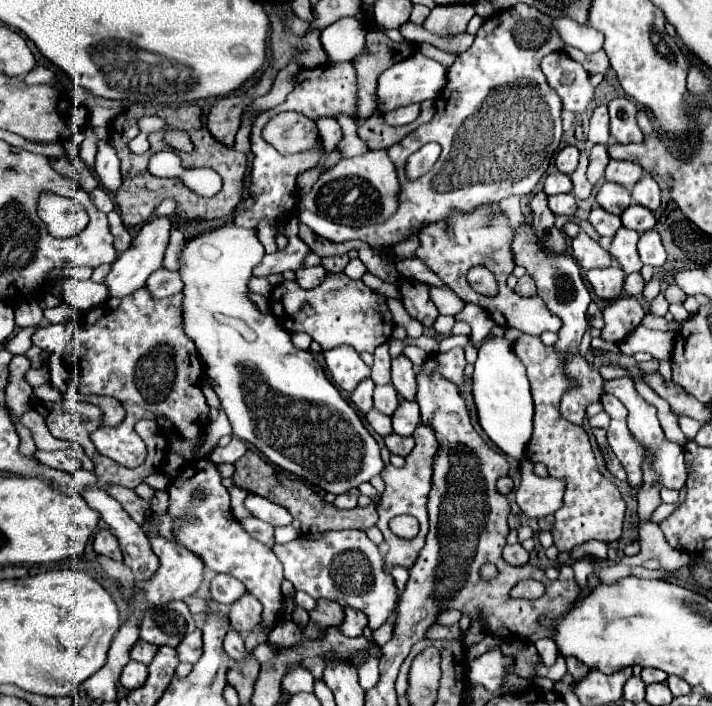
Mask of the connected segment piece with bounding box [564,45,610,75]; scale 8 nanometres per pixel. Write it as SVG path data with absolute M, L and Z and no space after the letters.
M566 45L564 51L566 51L574 61L582 63L590 75L596 75L596 73L602 73L602 75L604 75L604 73L610 69L610 65L608 65L608 55L606 55L604 51L596 51L596 53L592 53L592 55L586 55L586 53L582 53L580 49L570 47L570 45Z

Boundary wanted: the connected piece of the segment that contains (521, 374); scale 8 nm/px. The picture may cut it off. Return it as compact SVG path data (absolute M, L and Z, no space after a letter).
M496 325L490 335L494 337L478 349L478 359L472 373L472 395L478 423L500 451L504 451L508 457L522 459L528 439L532 435L534 417L530 383L522 361L512 351L512 343L504 337L504 329Z

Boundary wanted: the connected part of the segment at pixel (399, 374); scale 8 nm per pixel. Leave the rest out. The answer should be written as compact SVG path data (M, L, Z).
M404 355L392 359L392 385L396 387L396 391L400 393L402 399L414 401L414 397L416 397L416 373L414 373L412 361Z

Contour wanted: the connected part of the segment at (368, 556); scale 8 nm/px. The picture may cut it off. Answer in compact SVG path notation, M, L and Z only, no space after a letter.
M326 531L320 535L300 535L298 539L286 543L286 545L274 545L276 557L284 565L284 579L288 579L296 591L304 591L310 597L318 599L334 599L340 605L350 605L352 609L360 609L368 621L370 629L376 631L380 625L388 621L388 617L394 613L396 603L398 603L398 589L394 585L394 579L390 573L384 569L384 557L378 551L378 545L374 545L366 533L362 531Z

